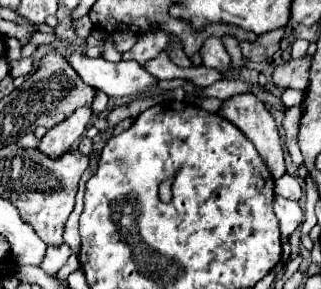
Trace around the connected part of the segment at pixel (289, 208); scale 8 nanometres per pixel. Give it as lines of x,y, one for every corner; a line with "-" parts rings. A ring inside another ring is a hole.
276,195
274,199
274,213
280,221
280,237
282,237
282,258
290,259
291,245
290,235
292,231
304,221
304,213
298,205
298,201
290,201
290,199
284,199
280,195

